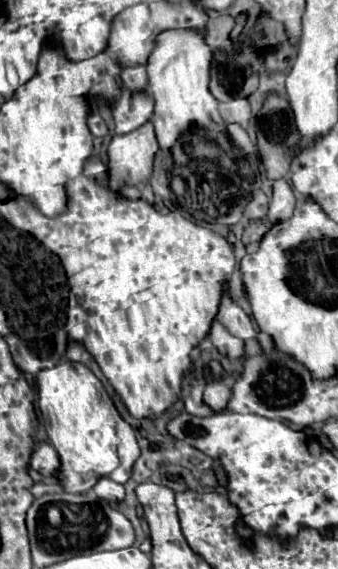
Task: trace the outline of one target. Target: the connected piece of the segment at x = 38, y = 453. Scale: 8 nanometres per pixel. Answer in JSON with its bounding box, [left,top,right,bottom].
[31,444,59,476]

